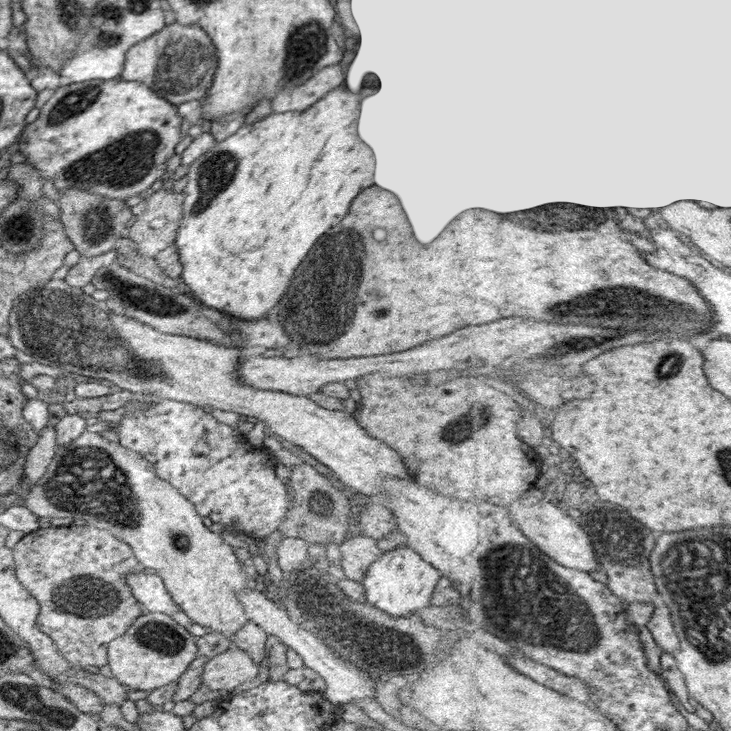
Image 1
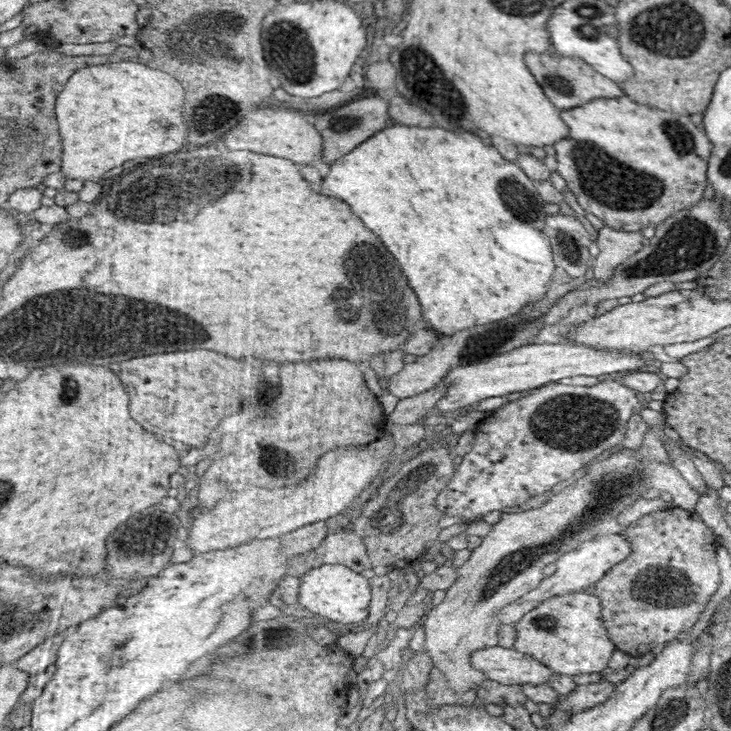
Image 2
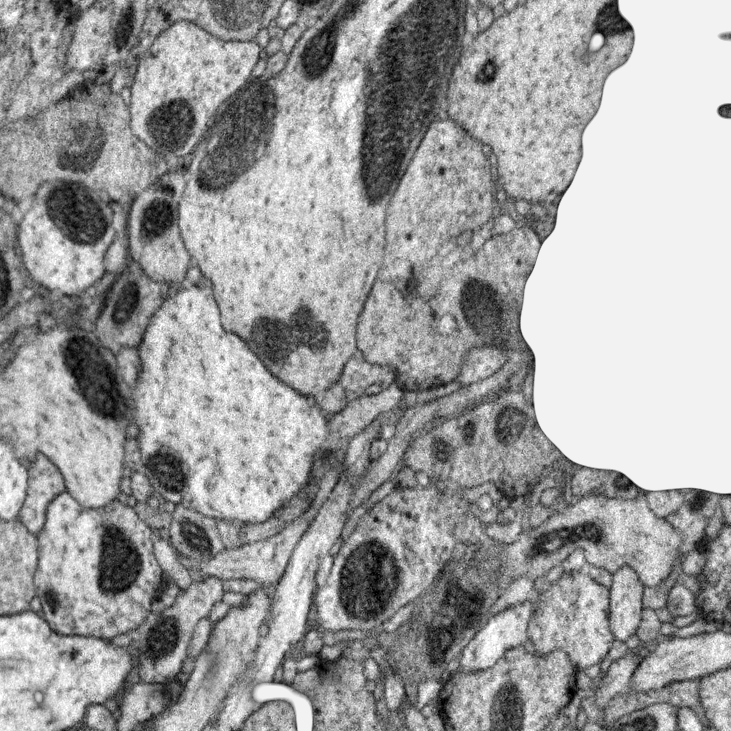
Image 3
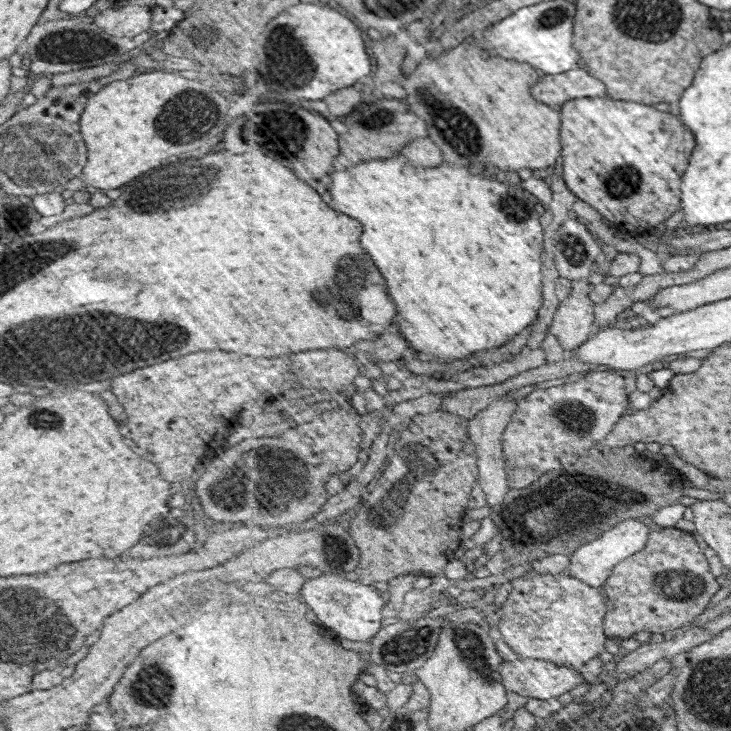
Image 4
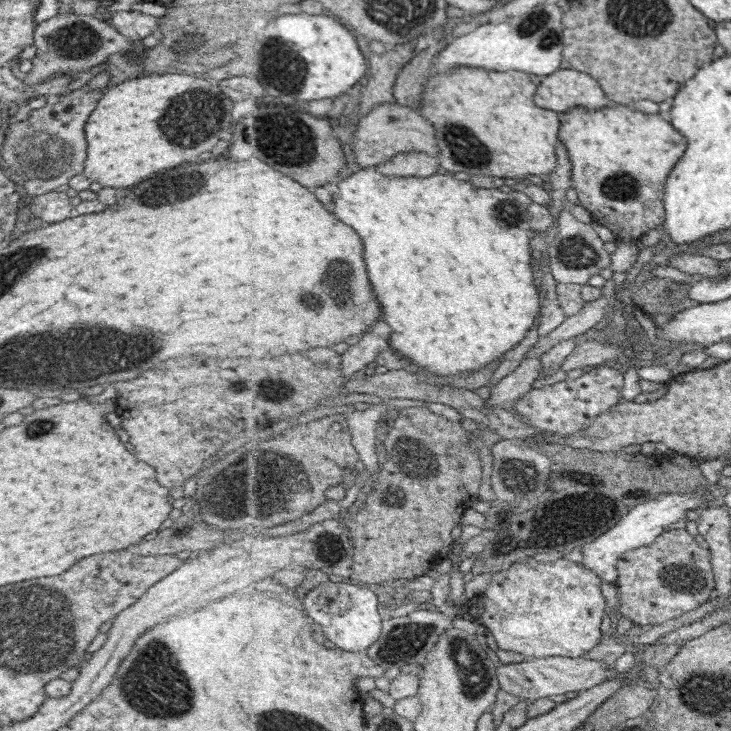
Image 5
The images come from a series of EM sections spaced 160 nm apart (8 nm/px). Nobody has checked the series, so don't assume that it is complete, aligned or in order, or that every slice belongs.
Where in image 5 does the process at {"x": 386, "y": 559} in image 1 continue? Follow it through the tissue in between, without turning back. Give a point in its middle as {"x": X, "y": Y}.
{"x": 350, "y": 617}

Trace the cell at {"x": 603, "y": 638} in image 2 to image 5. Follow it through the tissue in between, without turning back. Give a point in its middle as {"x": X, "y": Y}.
{"x": 543, "y": 609}

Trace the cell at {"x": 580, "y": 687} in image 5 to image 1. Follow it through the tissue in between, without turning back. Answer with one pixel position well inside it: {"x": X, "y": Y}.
{"x": 233, "y": 668}

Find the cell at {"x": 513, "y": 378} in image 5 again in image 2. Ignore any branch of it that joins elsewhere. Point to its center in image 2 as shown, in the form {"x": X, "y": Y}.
{"x": 508, "y": 565}

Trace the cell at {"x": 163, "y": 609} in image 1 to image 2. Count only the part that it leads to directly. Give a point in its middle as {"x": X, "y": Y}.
{"x": 582, "y": 569}

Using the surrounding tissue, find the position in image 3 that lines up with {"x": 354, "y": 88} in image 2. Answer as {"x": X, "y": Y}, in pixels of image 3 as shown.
{"x": 94, "y": 292}

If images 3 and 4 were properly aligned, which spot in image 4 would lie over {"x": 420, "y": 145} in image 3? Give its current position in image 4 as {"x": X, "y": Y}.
{"x": 138, "y": 365}

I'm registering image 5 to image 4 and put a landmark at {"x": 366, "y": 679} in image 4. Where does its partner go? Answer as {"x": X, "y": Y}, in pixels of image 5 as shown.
{"x": 366, "y": 679}

